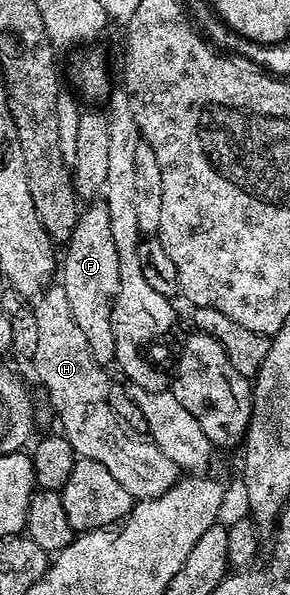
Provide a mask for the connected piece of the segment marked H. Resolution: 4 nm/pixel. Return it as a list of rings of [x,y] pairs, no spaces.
[[[60,284],[50,285],[36,295],[33,303],[33,322],[37,325],[37,339],[33,342],[33,370],[38,380],[49,389],[49,398],[61,421],[60,433],[71,444],[78,458],[90,458],[103,464],[103,468],[107,468],[107,472],[111,472],[111,476],[115,476],[115,480],[119,480],[119,484],[131,492],[133,499],[157,498],[167,492],[179,481],[179,467],[152,440],[145,440],[141,450],[137,450],[136,444],[125,435],[126,427],[113,411],[111,390],[105,387],[106,367],[91,356],[83,332],[79,332],[79,324],[75,324],[75,316],[71,316],[71,304],[67,304],[65,287]]]

